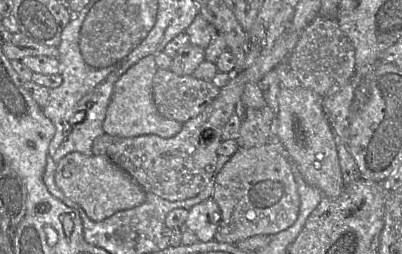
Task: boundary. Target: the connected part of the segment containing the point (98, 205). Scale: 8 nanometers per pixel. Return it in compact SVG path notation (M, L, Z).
M71 152L62 158L55 171L55 183L63 194L79 204L93 221L102 221L114 213L144 203L146 192L132 177L105 155L86 156Z

